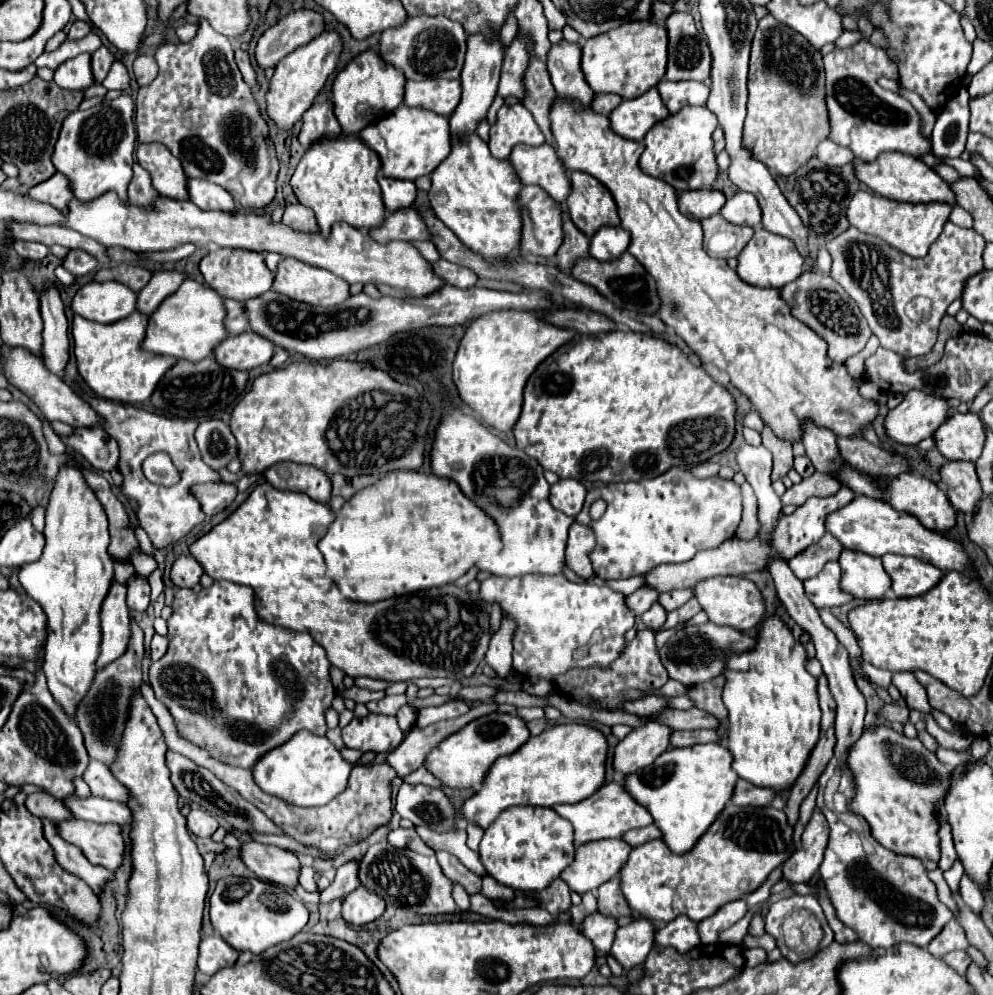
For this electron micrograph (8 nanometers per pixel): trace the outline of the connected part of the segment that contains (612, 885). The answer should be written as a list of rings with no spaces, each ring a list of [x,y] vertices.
[[[616,874],[612,880],[608,880],[606,884],[602,884],[598,888],[598,912],[608,914],[608,916],[616,916],[616,918],[632,914],[630,906],[622,898],[618,886],[620,886],[620,876]]]

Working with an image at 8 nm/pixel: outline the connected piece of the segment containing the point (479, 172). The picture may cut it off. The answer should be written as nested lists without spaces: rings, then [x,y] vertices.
[[[474,132],[464,144],[452,140],[452,150],[448,158],[430,174],[432,188],[428,192],[430,206],[434,214],[474,252],[492,260],[502,262],[506,256],[518,254],[520,242],[520,208],[516,206],[516,196],[520,192],[520,182],[508,160],[496,160],[488,144]]]

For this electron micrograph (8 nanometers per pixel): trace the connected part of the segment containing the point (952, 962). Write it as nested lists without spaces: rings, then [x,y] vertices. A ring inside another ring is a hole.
[[[950,952],[950,954],[946,954],[944,958],[942,958],[948,966],[952,966],[958,974],[966,974],[966,970],[968,970],[968,966],[972,964],[972,958],[966,954],[966,952]]]

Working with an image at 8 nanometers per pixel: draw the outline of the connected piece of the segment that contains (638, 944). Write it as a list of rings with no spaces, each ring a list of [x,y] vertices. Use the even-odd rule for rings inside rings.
[[[636,920],[624,928],[618,928],[610,954],[622,964],[624,972],[640,966],[654,944],[654,926],[650,920]]]

